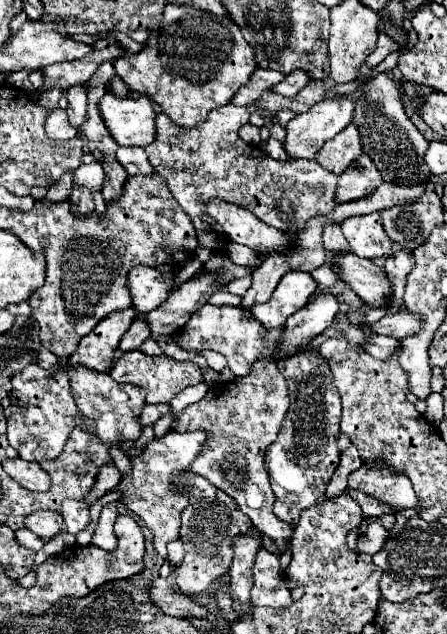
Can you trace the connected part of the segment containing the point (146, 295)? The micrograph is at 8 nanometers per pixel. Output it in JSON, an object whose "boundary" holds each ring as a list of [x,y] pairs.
{"boundary":[[[135,266],[127,274],[127,290],[131,292],[137,312],[151,312],[167,300],[169,290],[175,288],[173,274],[165,276],[149,266]]]}

